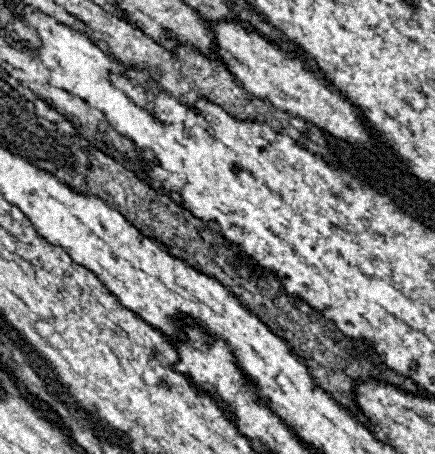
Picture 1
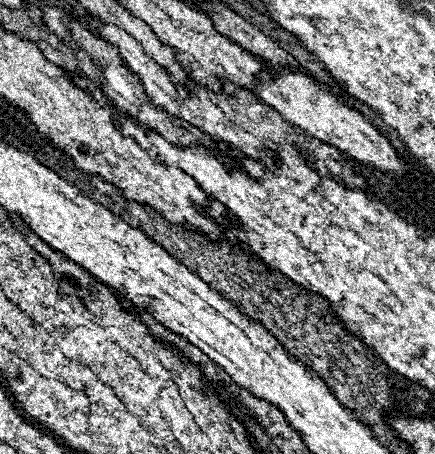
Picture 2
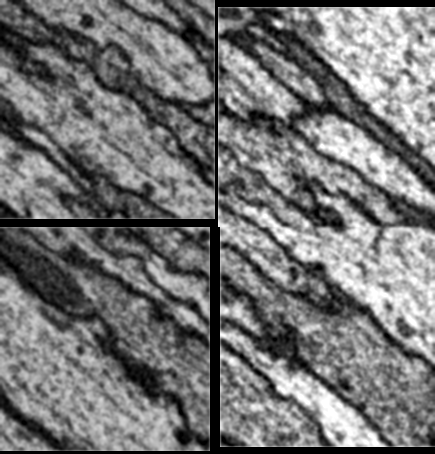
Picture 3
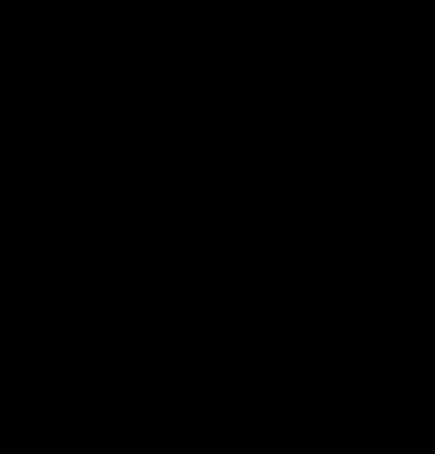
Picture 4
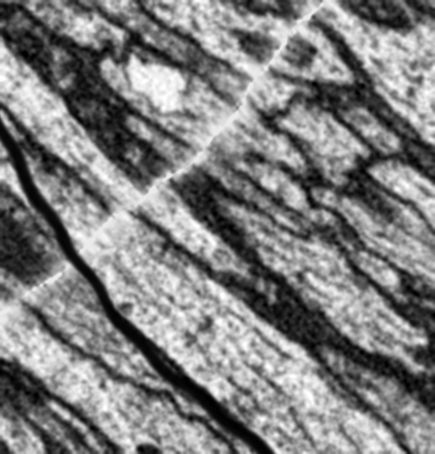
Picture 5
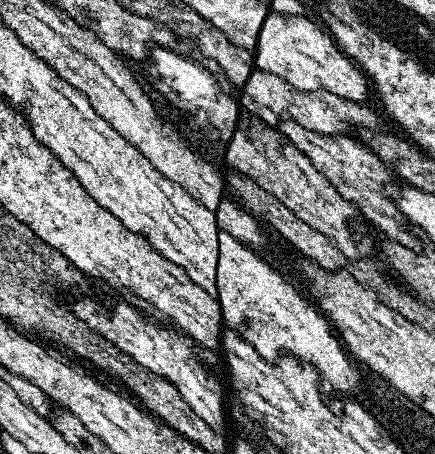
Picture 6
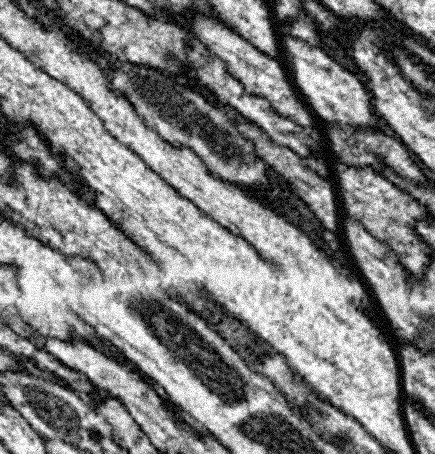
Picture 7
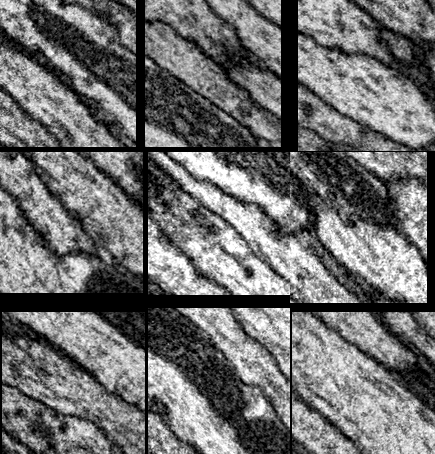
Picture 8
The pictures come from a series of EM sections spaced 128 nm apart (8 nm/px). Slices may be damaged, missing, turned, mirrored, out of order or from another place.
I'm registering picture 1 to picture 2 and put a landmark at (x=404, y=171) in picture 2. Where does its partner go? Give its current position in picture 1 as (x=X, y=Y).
(x=406, y=173)

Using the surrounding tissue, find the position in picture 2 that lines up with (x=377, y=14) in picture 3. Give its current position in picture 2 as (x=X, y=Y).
(x=378, y=6)

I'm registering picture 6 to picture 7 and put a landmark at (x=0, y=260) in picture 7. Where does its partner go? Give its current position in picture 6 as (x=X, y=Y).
(x=8, y=262)

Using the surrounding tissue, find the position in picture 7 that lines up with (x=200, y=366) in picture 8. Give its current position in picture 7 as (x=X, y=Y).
(x=209, y=365)

